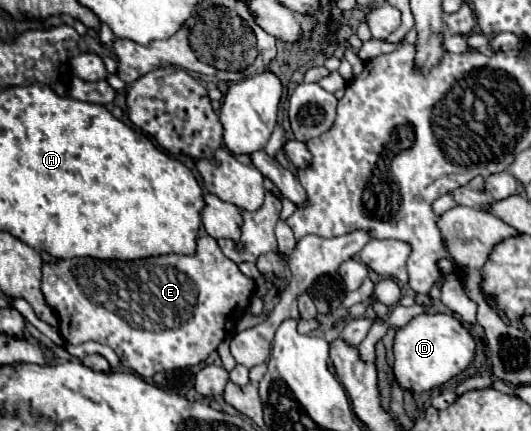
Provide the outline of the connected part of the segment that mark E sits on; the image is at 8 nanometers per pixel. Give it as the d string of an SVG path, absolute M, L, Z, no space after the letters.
M210 235L198 237L194 255L162 255L140 261L74 257L66 261L46 261L42 291L46 301L58 313L58 331L70 345L96 341L108 345L118 355L122 367L150 379L158 371L192 367L208 359L248 309L254 281L244 277Z

